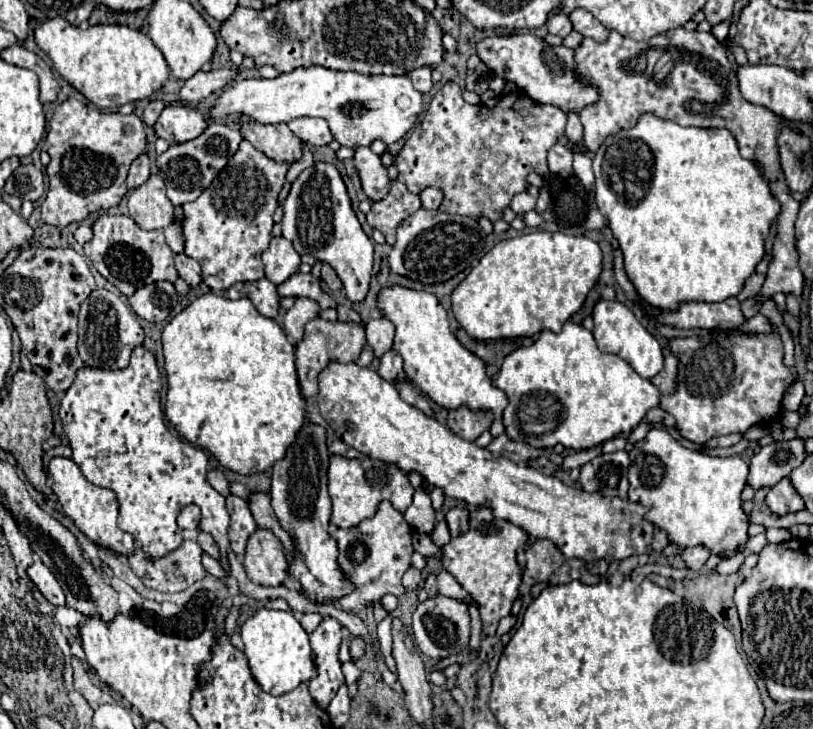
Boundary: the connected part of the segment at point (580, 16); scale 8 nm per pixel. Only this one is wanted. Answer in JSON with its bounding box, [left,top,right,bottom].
[570,8,610,42]

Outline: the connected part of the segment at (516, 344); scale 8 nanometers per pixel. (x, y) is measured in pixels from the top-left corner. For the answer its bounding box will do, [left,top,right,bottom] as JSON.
[456,328,522,378]

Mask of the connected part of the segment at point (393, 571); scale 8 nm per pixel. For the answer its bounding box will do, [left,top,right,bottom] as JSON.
[334,500,414,612]

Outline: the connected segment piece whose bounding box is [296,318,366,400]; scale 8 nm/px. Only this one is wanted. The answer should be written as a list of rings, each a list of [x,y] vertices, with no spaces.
[[[314,318],[308,326],[306,326],[306,334],[304,340],[296,346],[296,374],[298,374],[298,384],[300,384],[300,392],[304,400],[310,400],[312,396],[318,394],[318,374],[332,362],[354,362],[362,348],[366,344],[366,334],[364,328],[356,326],[356,324],[346,324],[346,322],[328,322],[322,318]]]

